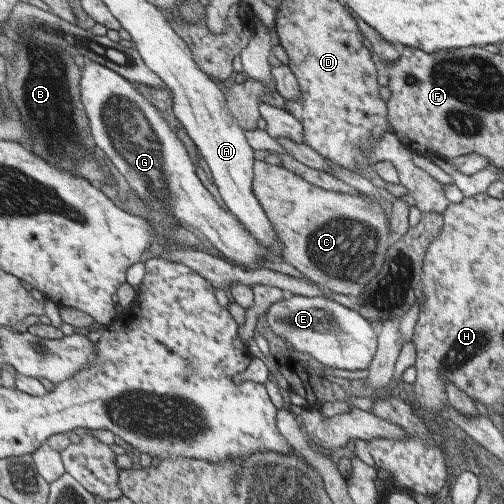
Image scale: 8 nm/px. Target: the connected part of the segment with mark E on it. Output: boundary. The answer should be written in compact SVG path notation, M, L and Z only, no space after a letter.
M292 295L274 302L265 312L274 336L289 342L293 350L307 353L321 364L341 370L366 369L376 350L376 329L353 311L327 297Z

